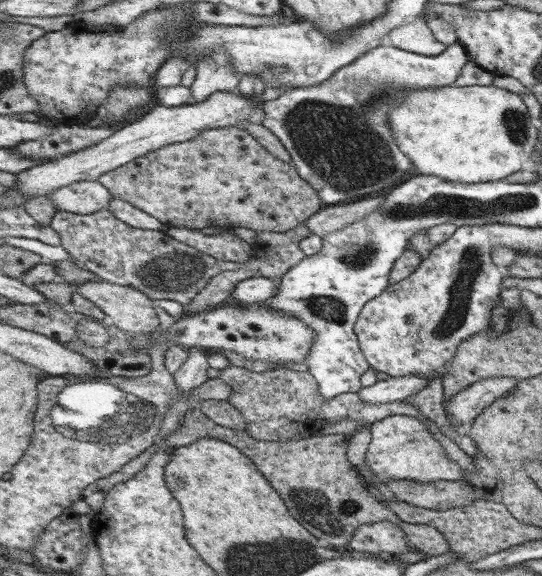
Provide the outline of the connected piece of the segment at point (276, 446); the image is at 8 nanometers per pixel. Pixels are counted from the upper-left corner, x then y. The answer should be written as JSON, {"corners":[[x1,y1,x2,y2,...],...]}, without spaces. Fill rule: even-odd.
{"corners":[[198,407,185,414,180,428,174,430,166,441,172,449,184,447,200,440,214,438,229,443,245,454,257,467,270,486,285,502,288,512,296,522,302,522,306,530,331,548,347,548,349,540,358,526,374,522,388,521,404,532,406,545,428,556,438,556,449,550,449,543,443,534,433,526,402,522,390,509,377,502,375,495,370,495,364,487,357,467,347,461,346,448,348,435,328,434,302,440,262,441,254,439,247,431,229,429,211,421]]}

